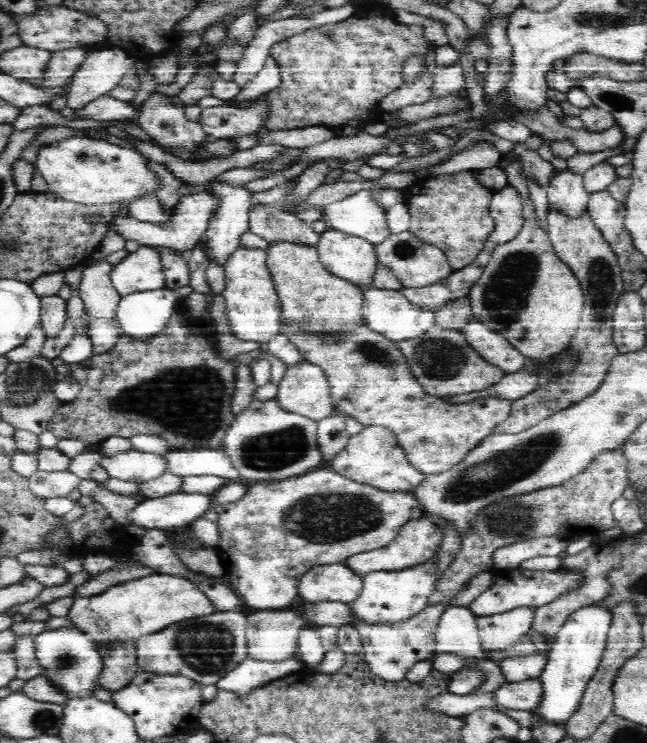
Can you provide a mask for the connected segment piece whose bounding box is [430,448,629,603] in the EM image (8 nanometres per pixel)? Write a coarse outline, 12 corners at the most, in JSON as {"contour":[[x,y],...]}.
{"contour":[[623,450],[570,481],[478,514],[430,603],[450,602],[493,552],[618,527]]}

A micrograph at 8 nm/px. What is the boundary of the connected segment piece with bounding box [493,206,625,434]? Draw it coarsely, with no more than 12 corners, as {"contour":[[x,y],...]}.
{"contour":[[548,206],[554,253],[583,290],[577,361],[514,401],[493,431],[518,434],[598,390],[619,353],[612,312],[625,288],[588,214]]}

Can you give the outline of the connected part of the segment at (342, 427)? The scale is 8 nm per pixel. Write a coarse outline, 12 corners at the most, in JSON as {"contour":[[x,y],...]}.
{"contour":[[343,417],[317,421],[315,440],[324,460],[341,453],[350,437]]}

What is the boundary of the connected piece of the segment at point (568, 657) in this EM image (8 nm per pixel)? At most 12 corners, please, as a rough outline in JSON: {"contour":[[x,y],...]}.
{"contour":[[604,603],[563,622],[531,715],[565,726],[613,626]]}

